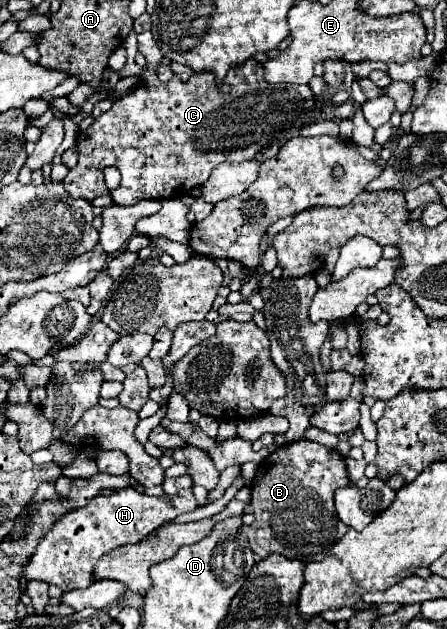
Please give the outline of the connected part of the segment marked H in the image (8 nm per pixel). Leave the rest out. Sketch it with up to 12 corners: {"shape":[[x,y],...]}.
{"shape":[[132,487],[66,513],[24,571],[62,591],[92,567],[198,507],[192,489]]}

